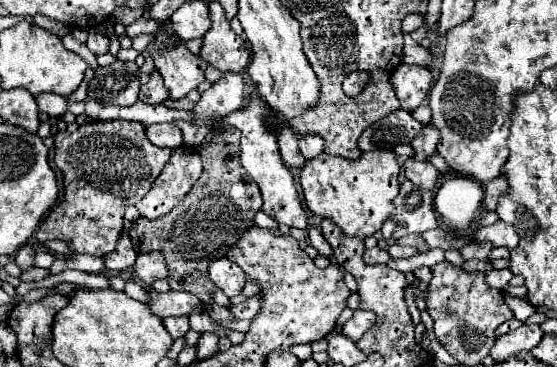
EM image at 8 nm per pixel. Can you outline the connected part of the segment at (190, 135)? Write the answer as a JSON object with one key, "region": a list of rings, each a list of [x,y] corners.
{"region":[[[174,121],[174,123],[180,127],[180,131],[184,131],[184,143],[186,145],[196,145],[198,147],[204,141],[204,137],[210,133],[210,127],[194,127],[186,121]]]}

